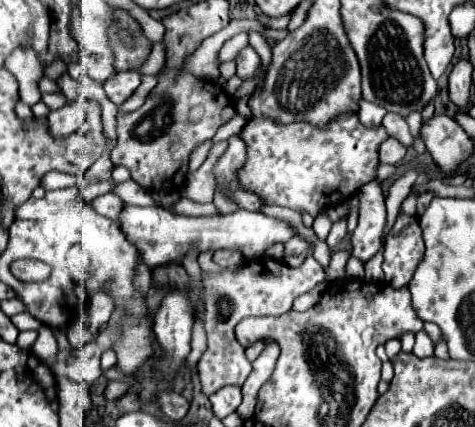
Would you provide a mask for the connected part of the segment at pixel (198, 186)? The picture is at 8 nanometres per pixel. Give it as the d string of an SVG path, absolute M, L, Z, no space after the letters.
M218 142L212 146L206 162L196 170L196 172L190 172L188 174L188 180L186 180L186 186L182 190L182 196L184 198L190 198L190 200L198 200L198 202L210 202L214 198L214 192L216 192L216 178L212 174L212 168L216 166L218 158L226 152L228 148L228 142Z

